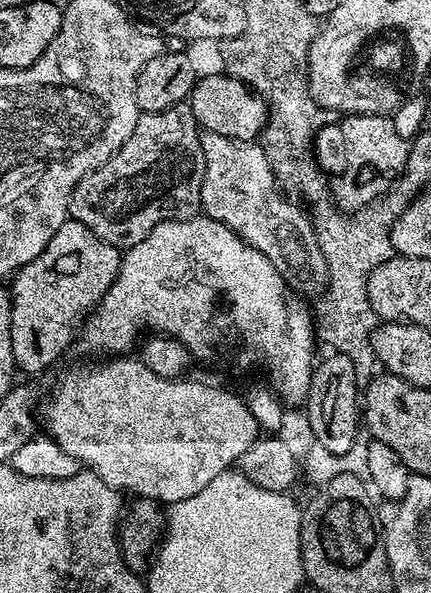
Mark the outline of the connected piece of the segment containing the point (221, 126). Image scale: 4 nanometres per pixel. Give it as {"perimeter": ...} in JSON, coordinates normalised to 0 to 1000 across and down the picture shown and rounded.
{"perimeter":[[[531,123],[457,132],[455,148],[441,162],[441,185],[476,223],[506,224],[564,241],[601,236],[626,202],[626,182],[610,162],[594,159],[564,132]]]}

